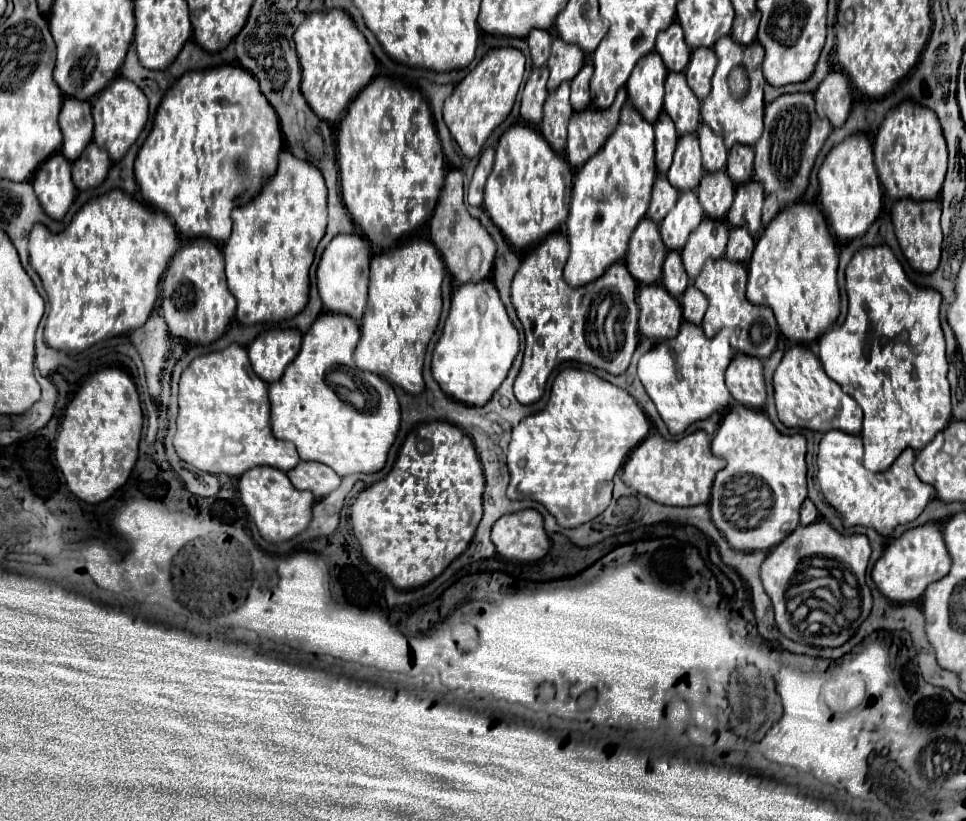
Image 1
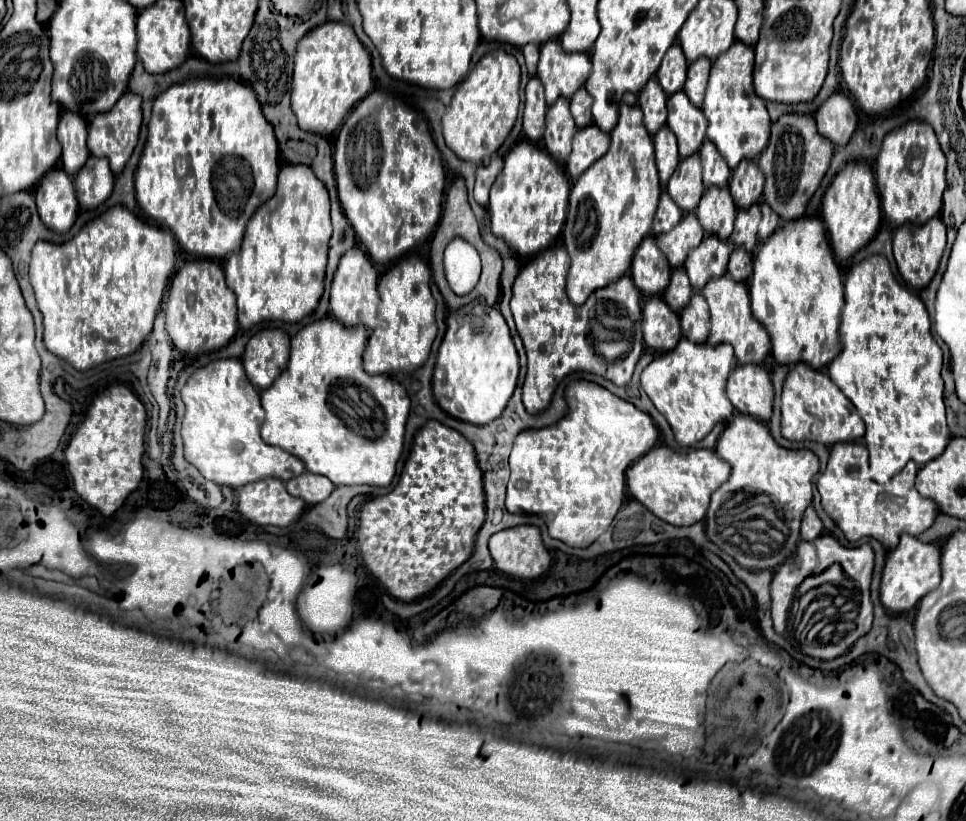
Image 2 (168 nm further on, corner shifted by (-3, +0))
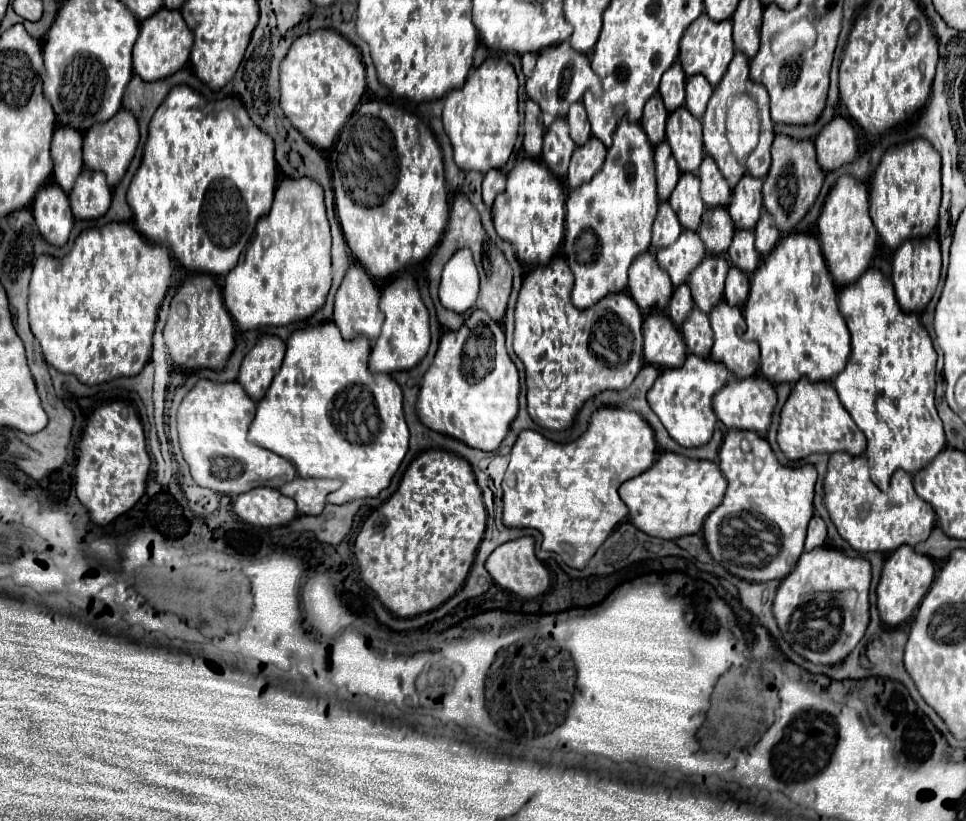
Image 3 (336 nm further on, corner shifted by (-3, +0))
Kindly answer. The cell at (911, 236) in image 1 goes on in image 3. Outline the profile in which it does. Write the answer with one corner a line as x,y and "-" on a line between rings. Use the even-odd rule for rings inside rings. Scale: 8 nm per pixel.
937,237
907,239
893,253
893,285
899,305
905,311
921,313
935,293
941,273
941,243

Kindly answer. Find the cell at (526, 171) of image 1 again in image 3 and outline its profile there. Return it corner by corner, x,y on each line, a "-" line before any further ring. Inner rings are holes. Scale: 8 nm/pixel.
525,157
511,169
507,175
507,185
497,195
491,213
499,237
515,247
521,261
547,265
557,255
565,231
565,193
559,179
555,179
555,175
551,175
539,159

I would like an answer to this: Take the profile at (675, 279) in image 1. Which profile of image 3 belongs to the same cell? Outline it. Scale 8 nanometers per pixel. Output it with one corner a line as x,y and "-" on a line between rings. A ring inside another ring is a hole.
683,283
683,285
675,287
675,291
673,291
673,297
669,301
669,317
677,327
681,327
683,319
687,319
691,309
693,309
691,291
689,291
689,285

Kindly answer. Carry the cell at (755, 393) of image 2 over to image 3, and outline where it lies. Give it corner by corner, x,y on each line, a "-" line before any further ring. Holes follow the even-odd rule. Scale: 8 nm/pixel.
753,375
747,379
733,379
729,381
713,399
713,409
717,417
729,427
729,429
749,429
763,433
769,429
771,423
771,413
777,403
777,393
775,385
763,379
763,375

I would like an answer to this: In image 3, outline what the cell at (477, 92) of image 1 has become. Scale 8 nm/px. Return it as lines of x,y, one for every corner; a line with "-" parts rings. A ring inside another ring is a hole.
483,63
471,71
463,87
447,93
441,119
451,139
453,159
459,169
487,173
489,169
501,169
507,163
519,131
517,89
519,81
513,65
503,63
491,67
489,63

